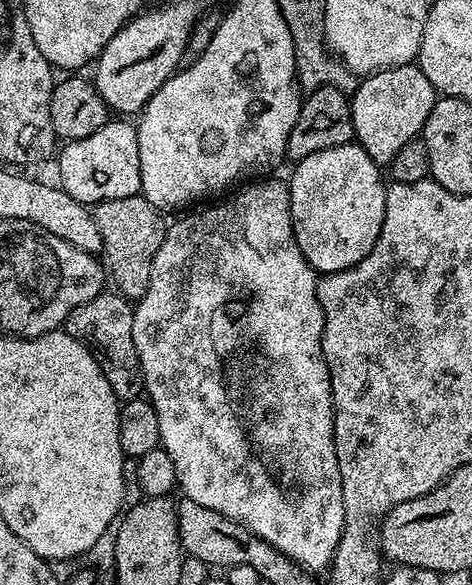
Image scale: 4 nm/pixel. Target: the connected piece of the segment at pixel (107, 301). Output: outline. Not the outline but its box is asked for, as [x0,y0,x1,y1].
[64,291,144,402]

